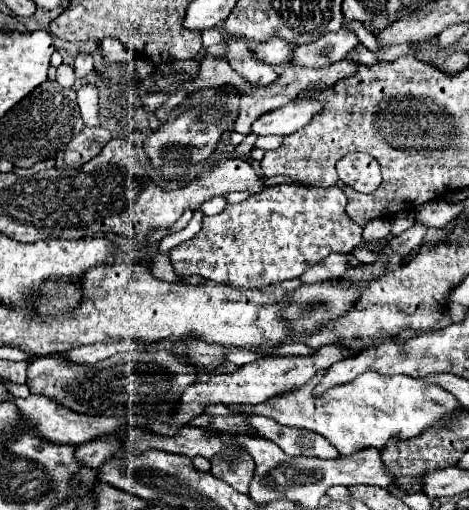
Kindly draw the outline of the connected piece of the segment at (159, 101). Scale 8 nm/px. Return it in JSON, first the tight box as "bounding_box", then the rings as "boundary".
{"bounding_box":[142,93,167,113],"boundary":[[[152,93],[143,101],[142,107],[146,113],[154,113],[158,108],[160,108],[164,104],[166,99],[167,96],[165,94]]]}

